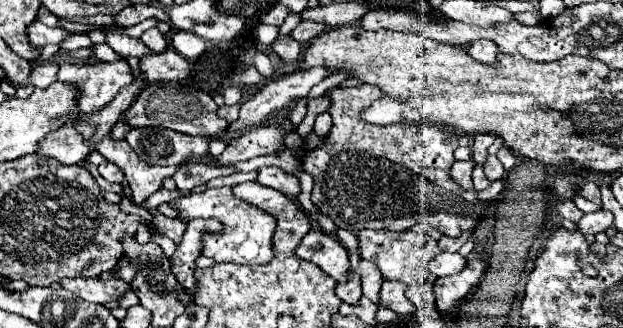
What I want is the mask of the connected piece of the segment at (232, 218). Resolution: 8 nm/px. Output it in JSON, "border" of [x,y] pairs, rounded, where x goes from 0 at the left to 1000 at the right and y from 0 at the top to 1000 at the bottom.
{"border":[[[372,567],[337,573],[324,591],[299,591],[276,616],[270,616],[292,677],[305,677],[308,665],[347,665],[356,683],[353,707],[327,707],[324,720],[324,780],[340,787],[343,799],[376,799],[376,805],[427,805],[437,780],[437,713],[443,695],[443,665],[427,640],[398,622],[376,598]]]}

